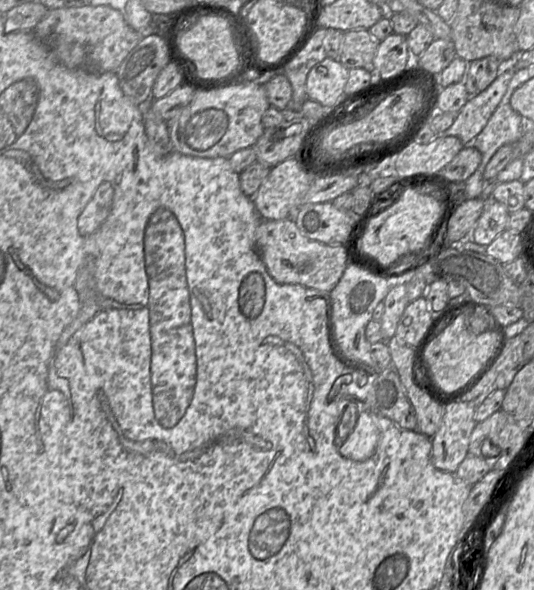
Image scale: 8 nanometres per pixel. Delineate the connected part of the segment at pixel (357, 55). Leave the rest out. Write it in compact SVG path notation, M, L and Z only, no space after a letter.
M368 29L344 32L339 61L348 69L363 68L374 72L374 58L378 42Z

